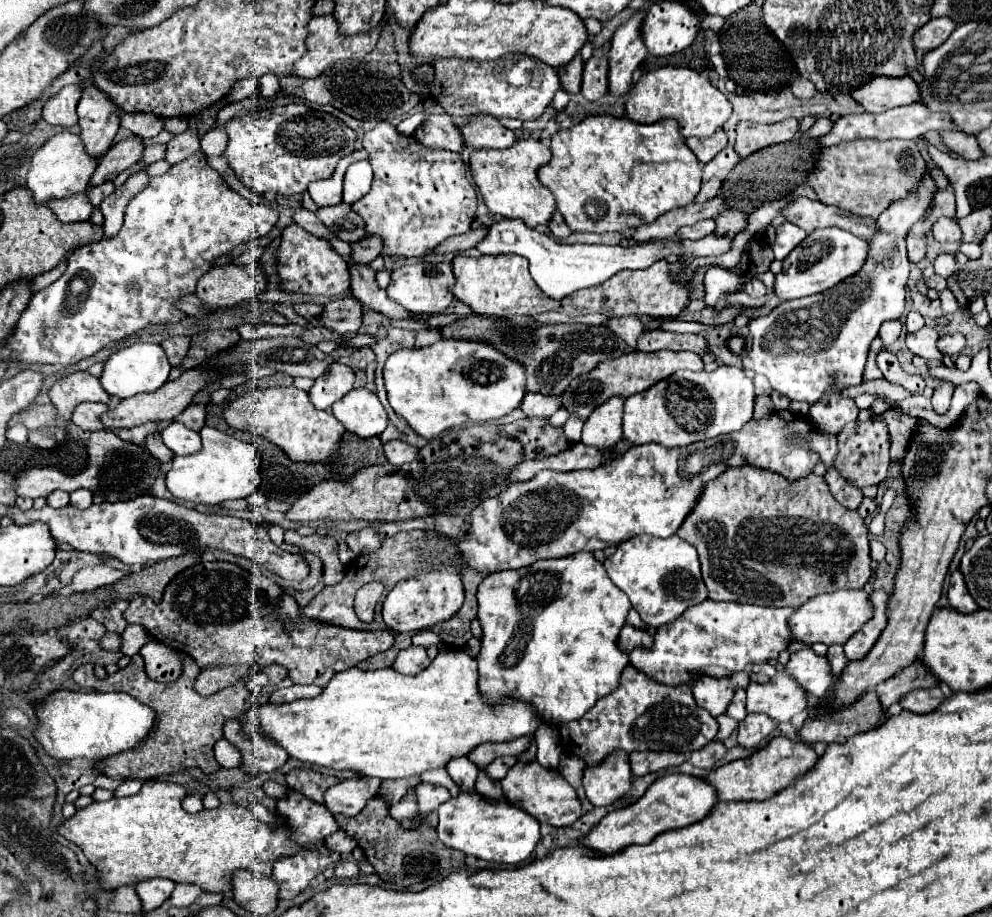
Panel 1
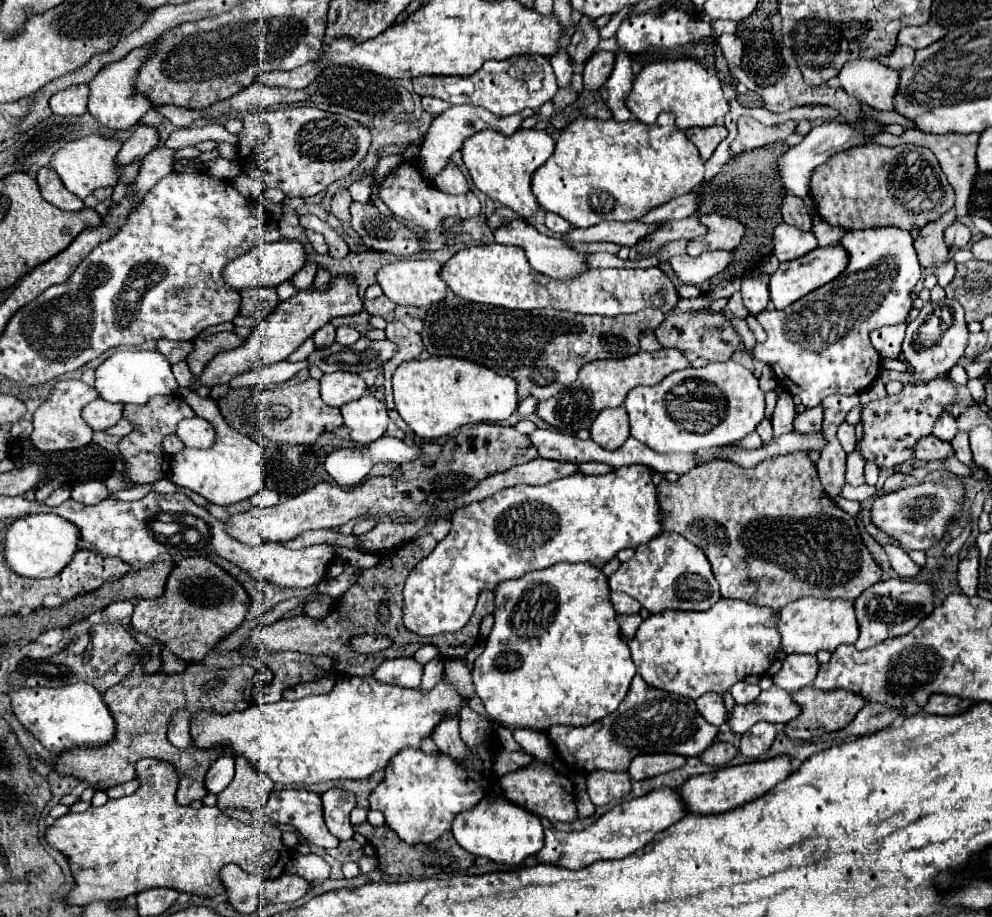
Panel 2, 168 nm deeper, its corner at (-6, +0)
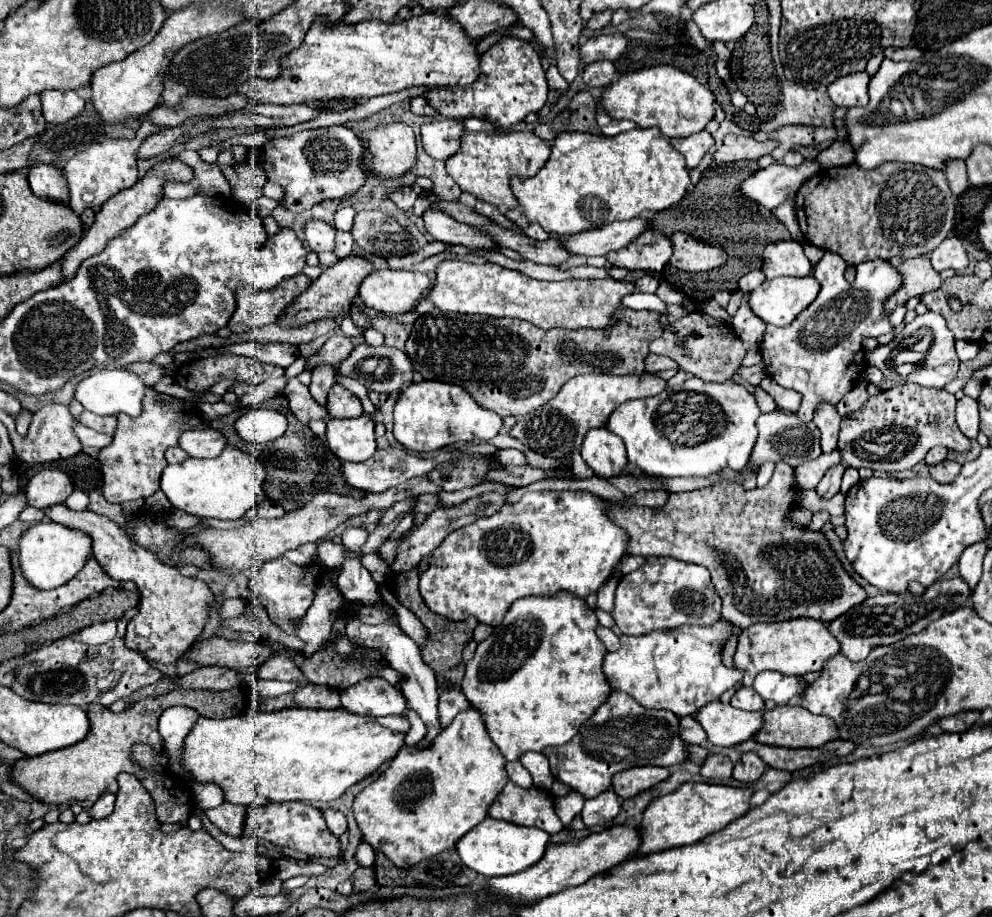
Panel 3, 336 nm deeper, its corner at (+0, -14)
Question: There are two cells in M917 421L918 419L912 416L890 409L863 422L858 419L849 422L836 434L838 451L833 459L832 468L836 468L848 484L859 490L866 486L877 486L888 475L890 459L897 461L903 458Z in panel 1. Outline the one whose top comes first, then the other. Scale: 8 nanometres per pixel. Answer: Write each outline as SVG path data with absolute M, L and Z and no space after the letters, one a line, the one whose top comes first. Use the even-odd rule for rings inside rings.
M891 409L882 414L873 415L872 419L879 419L887 425L890 459L897 461L903 458L904 451L916 429L918 419Z
M857 419L849 422L837 432L836 441L838 451L833 459L832 468L836 468L848 484L861 490L866 486L877 486L885 480L890 463L890 441L885 422L879 419L866 419L863 422Z

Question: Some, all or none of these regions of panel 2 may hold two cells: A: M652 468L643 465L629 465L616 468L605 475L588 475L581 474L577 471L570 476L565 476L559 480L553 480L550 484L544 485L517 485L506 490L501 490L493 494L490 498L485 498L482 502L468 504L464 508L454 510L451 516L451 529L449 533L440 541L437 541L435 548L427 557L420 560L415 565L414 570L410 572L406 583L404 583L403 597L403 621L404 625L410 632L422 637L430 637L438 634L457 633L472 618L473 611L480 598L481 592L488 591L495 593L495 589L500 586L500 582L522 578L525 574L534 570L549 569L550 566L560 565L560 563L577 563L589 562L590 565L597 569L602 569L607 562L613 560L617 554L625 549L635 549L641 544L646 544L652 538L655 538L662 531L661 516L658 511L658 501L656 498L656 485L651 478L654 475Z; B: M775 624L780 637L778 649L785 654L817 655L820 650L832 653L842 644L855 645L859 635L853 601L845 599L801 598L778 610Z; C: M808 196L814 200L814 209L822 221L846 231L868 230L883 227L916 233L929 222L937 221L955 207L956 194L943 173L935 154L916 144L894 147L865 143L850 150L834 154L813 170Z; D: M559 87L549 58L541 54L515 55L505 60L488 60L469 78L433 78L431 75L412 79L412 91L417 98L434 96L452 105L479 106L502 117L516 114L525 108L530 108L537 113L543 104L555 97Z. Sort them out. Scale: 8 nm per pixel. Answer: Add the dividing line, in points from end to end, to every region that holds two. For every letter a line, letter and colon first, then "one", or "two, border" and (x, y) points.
A: one
B: one
C: one
D: one

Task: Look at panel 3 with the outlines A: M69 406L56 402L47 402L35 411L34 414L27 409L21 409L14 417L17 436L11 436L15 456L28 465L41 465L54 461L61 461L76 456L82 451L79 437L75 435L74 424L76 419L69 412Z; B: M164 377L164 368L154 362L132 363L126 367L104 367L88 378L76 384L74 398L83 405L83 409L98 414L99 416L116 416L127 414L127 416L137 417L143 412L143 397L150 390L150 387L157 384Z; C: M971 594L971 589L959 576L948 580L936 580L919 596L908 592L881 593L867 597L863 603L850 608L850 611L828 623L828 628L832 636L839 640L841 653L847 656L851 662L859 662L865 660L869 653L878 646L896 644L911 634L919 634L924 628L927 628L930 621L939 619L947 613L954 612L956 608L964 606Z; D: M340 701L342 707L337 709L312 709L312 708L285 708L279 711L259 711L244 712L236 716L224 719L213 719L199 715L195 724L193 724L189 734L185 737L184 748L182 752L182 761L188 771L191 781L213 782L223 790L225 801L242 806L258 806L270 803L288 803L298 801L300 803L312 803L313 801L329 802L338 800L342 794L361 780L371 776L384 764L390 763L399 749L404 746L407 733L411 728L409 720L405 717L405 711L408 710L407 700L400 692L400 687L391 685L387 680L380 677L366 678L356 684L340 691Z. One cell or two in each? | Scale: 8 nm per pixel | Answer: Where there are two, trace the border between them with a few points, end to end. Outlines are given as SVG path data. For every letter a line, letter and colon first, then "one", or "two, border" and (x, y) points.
A: two, border (32, 414), (26, 433), (23, 436), (18, 435)
B: two, border (125, 367), (137, 374), (149, 387)
C: one
D: two, border (341, 707), (356, 714), (376, 716), (403, 715)

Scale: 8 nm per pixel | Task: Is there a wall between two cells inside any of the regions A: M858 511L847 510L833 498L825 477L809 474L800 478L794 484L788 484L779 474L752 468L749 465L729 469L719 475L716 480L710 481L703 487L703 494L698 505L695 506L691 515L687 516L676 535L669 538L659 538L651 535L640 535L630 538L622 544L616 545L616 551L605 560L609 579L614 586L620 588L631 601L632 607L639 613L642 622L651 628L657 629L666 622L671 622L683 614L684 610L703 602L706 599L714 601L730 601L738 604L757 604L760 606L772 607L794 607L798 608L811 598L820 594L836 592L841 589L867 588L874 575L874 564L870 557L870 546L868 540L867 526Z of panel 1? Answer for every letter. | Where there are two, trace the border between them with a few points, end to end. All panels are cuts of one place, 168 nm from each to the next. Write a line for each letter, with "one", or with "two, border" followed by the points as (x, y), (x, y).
A: two, border (676, 535), (687, 541), (696, 550), (701, 579), (706, 588), (708, 598)

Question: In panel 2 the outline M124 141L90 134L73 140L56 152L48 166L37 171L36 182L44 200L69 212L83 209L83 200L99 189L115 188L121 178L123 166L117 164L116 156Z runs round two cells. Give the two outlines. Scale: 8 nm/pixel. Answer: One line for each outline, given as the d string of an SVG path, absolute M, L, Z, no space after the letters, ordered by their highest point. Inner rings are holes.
M90 134L84 138L73 140L60 148L49 161L48 168L57 173L65 188L85 200L92 192L99 189L115 188L121 178L123 166L117 164L116 156L124 141L106 138L100 134Z
M44 166L37 171L36 182L44 200L69 212L77 212L83 209L83 200L65 188L63 181L59 179L54 170Z

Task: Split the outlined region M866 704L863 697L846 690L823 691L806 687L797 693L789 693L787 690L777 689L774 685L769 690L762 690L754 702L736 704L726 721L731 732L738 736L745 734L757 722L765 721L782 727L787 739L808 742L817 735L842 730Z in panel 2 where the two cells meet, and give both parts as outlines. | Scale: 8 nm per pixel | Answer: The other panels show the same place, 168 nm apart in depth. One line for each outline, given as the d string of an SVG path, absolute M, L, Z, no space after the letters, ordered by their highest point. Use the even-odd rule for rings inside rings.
M774 685L769 690L762 690L754 702L736 704L726 721L733 734L742 736L757 722L765 721L782 727L799 715L799 712L792 693L777 689Z
M806 687L797 693L792 693L792 695L800 712L793 720L789 720L782 726L787 739L792 741L808 742L817 735L842 730L850 724L859 710L867 704L864 698L857 695L857 693L840 689L823 691L815 687Z

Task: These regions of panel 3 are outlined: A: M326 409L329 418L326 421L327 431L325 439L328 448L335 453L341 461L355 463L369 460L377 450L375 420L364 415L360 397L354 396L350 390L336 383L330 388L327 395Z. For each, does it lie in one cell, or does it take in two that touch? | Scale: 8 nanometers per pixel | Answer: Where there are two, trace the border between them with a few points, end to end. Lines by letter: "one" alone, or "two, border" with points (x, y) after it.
A: two, border (364, 415), (346, 417), (329, 418)

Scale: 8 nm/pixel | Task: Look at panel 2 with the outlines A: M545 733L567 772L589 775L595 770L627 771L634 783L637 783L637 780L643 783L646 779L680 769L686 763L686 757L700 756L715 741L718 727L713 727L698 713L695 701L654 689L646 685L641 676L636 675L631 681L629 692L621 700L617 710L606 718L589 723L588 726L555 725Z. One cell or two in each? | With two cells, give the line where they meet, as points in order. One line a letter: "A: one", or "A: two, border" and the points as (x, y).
A: two, border (685, 757), (672, 752), (641, 753), (628, 764), (626, 770)

